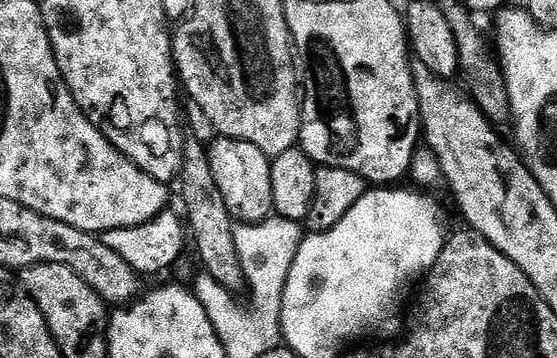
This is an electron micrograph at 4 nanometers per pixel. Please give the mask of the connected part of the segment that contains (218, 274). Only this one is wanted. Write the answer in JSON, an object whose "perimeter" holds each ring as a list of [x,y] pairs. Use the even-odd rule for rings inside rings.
{"perimeter":[[[187,139],[183,142],[182,181],[183,205],[187,208],[185,221],[193,234],[193,245],[195,241],[199,261],[207,268],[204,269],[206,276],[216,286],[224,285],[227,289],[244,288],[245,278],[235,242],[236,222],[233,220],[231,208],[225,203],[221,190],[217,187],[217,179],[213,179],[213,167],[209,167],[207,149],[199,141]]]}

